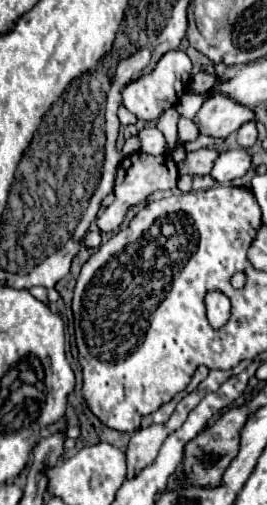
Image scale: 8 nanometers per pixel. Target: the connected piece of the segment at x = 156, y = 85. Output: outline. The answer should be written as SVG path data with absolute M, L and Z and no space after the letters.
M171 50L171 52L163 54L163 58L159 60L157 68L151 74L125 86L125 90L123 90L125 108L129 112L133 112L139 120L157 120L167 108L175 106L179 102L179 98L187 92L187 84L185 84L187 76L185 74L191 74L191 60L185 52Z

